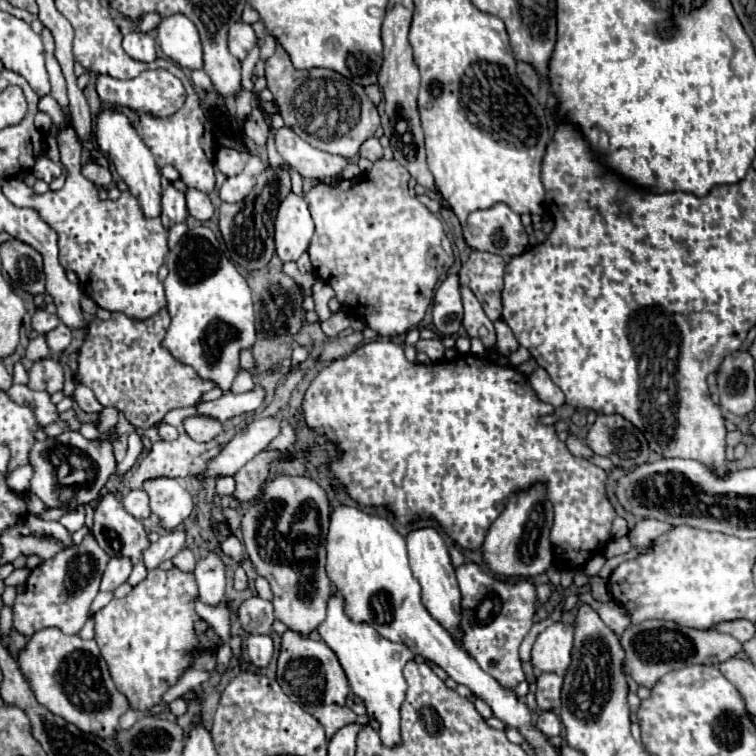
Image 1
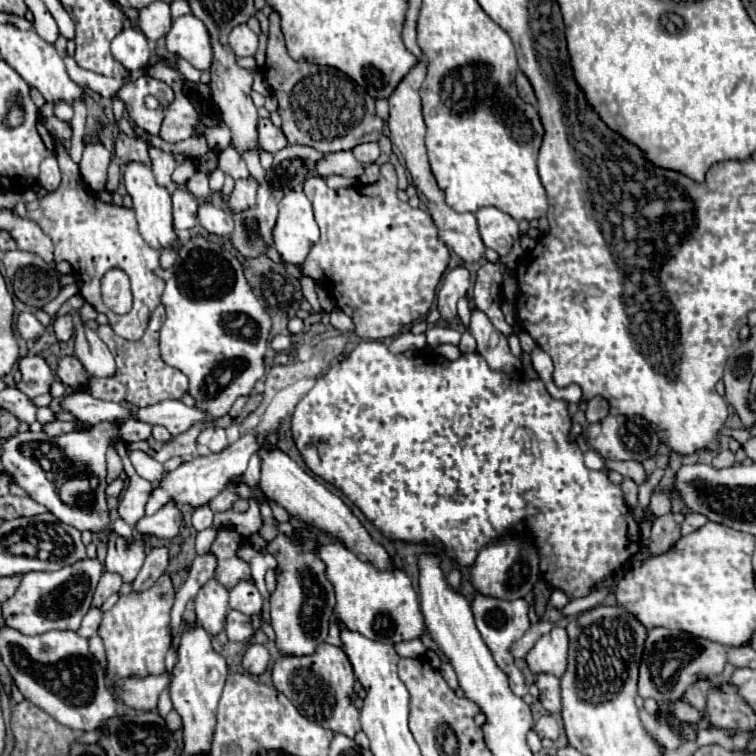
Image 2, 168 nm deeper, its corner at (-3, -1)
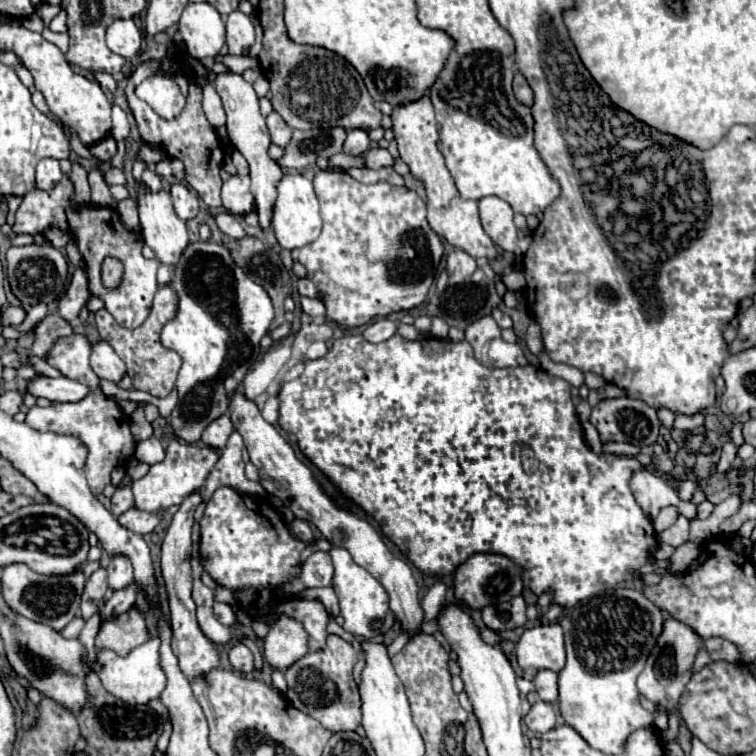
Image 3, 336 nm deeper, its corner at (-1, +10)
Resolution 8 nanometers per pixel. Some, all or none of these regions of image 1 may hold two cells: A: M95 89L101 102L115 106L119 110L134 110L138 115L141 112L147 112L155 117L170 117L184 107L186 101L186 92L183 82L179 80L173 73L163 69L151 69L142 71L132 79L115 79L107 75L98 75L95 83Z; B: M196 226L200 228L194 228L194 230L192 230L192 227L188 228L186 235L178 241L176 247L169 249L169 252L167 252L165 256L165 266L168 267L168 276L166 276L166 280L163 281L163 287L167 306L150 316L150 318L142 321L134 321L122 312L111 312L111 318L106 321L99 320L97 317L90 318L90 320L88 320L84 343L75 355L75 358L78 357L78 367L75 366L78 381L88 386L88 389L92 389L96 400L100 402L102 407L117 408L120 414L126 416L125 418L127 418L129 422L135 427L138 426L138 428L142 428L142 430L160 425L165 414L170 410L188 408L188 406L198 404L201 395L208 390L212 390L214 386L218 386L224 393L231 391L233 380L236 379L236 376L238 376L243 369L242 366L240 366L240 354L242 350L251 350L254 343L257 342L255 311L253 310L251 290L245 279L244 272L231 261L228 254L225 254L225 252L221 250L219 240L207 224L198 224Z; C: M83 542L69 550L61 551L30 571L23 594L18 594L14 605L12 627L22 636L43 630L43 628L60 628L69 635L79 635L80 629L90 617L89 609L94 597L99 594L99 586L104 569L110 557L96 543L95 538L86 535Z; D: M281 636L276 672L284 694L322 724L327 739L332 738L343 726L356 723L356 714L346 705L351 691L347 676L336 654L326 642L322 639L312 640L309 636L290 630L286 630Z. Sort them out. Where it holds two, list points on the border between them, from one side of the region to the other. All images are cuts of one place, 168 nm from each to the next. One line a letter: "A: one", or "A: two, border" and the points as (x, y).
A: one
B: two, border (165, 308), (169, 323), (161, 344), (179, 361), (189, 365), (203, 379), (215, 385)
C: one
D: one

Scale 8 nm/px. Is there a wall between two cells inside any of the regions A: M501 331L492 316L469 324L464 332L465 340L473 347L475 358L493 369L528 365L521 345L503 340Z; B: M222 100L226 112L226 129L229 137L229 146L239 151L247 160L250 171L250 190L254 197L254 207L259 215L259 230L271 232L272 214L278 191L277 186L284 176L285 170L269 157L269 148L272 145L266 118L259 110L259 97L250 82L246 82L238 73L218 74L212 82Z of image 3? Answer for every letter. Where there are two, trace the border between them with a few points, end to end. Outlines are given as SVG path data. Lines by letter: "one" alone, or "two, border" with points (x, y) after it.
A: one
B: one

